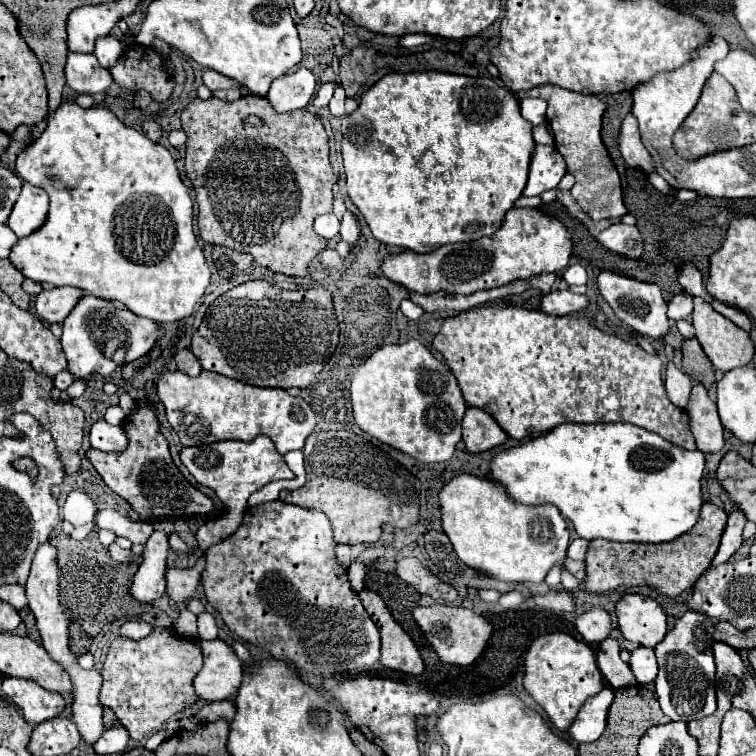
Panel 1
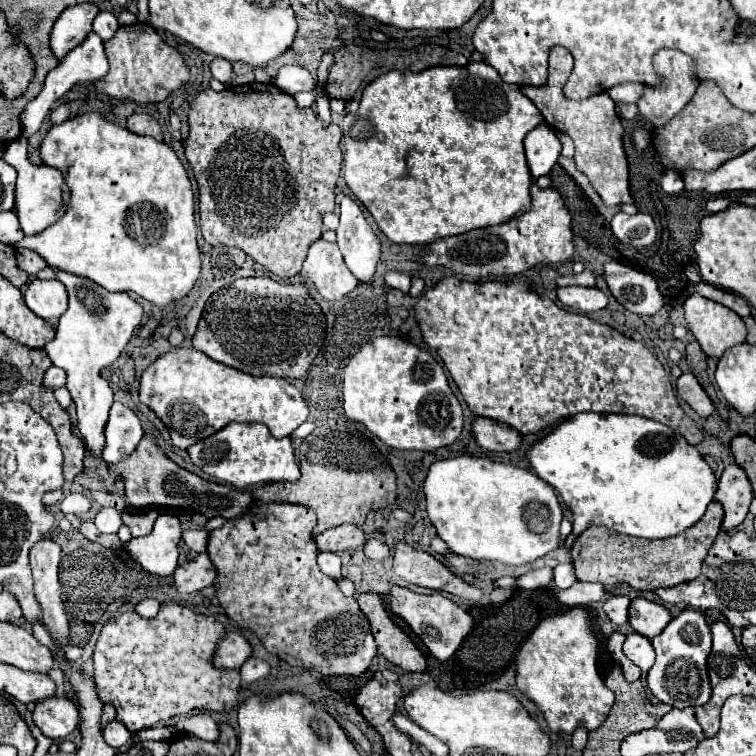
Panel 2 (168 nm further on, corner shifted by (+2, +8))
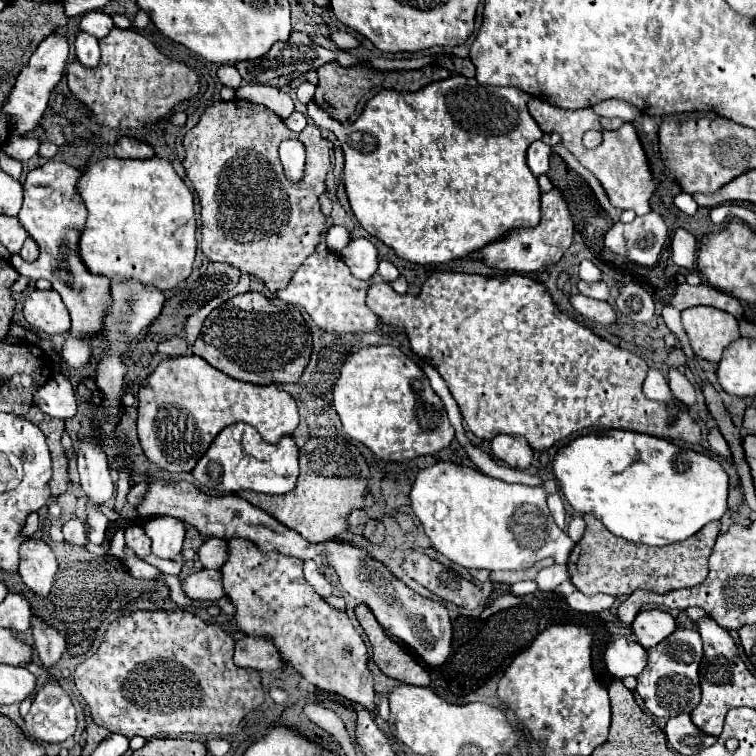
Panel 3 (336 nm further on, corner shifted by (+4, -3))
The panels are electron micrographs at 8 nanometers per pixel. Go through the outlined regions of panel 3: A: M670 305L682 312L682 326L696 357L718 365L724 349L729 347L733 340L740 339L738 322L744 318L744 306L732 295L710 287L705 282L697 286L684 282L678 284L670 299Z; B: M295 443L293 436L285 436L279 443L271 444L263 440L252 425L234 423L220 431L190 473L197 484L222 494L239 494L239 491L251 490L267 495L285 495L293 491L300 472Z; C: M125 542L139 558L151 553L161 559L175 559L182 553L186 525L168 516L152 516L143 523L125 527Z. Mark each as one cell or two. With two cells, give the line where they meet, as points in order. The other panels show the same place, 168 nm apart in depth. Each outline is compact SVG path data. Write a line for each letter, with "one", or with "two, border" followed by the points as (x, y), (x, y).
A: two, border (681, 311), (684, 308), (697, 305), (712, 306), (730, 313), (738, 321)
B: one
C: two, border (141, 523), (151, 543), (151, 552)

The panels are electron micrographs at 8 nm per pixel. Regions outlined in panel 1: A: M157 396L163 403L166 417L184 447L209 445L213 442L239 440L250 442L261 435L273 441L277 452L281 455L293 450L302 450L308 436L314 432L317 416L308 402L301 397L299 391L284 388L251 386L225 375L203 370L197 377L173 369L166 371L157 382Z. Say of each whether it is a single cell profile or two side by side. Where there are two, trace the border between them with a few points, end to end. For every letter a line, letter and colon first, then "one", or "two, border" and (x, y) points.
A: one

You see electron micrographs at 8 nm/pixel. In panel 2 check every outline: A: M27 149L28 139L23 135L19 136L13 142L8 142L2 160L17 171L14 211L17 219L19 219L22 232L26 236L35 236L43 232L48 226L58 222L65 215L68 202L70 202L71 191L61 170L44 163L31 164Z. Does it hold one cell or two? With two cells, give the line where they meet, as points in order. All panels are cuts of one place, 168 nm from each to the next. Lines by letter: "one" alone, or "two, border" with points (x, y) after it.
A: one

